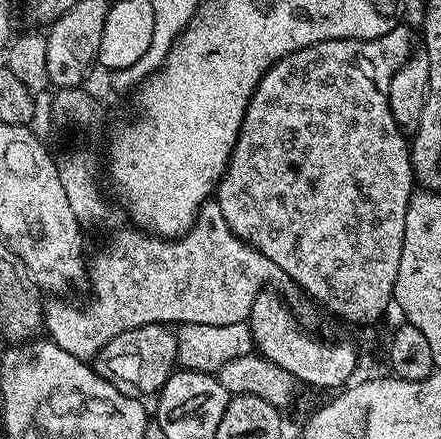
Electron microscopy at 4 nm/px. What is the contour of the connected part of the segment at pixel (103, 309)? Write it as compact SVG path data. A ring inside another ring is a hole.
M208 199L198 211L195 218L195 225L183 234L181 237L157 237L154 233L146 232L138 227L130 227L131 229L116 228L106 239L107 242L89 257L89 286L91 285L91 302L88 305L62 305L62 300L51 299L44 304L43 307L43 328L46 336L53 343L57 343L57 347L61 347L61 351L69 351L69 355L77 355L82 361L90 362L101 351L101 347L105 347L105 343L109 343L109 339L117 339L117 335L121 335L121 331L129 331L133 327L141 327L142 325L166 325L168 327L180 327L187 324L241 324L246 322L251 316L251 308L253 307L253 299L257 299L257 295L264 292L268 287L275 291L281 291L282 296L291 299L294 293L297 293L296 286L292 284L289 275L285 275L285 271L281 271L281 267L277 267L277 263L273 263L273 259L265 259L265 255L261 255L261 251L257 251L252 245L247 245L240 239L237 234L231 230L229 223L225 223L225 215L221 215L221 207L218 200Z

